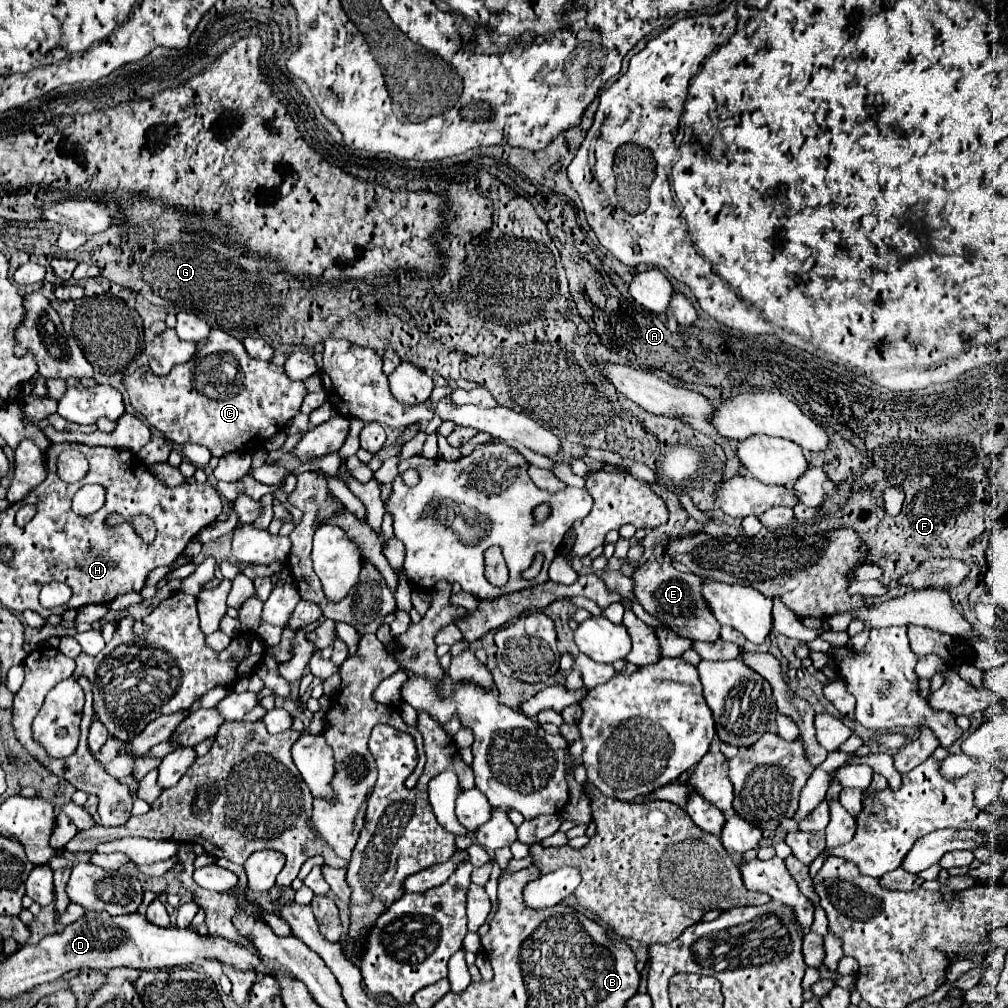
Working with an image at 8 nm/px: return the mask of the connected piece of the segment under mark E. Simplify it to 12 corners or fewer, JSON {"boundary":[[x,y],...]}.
{"boundary":[[639,563],[635,601],[677,635],[717,641],[701,577]]}

